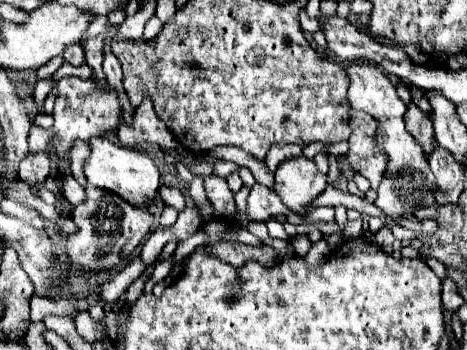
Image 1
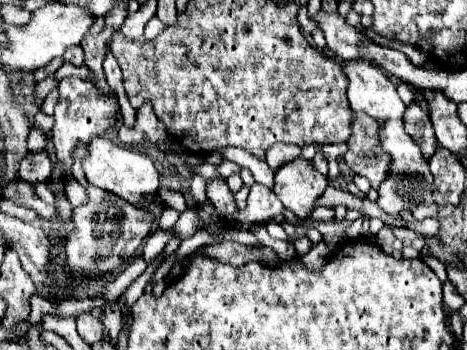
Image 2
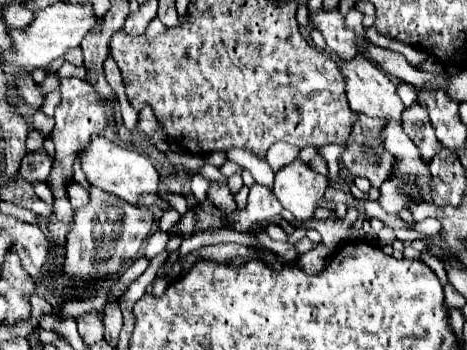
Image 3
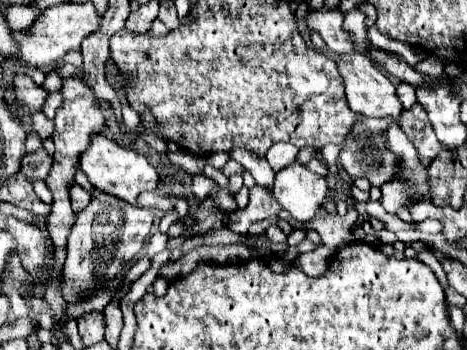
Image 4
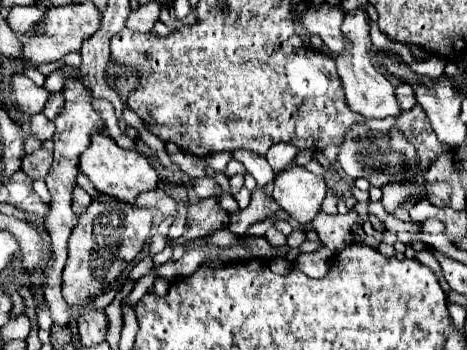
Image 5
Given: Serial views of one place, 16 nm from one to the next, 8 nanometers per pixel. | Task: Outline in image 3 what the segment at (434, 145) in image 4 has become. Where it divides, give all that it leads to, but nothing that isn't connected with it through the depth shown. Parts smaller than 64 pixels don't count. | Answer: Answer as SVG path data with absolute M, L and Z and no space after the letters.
M412 104L410 108L404 110L402 124L404 124L404 130L408 132L408 136L414 140L414 144L420 146L420 154L422 154L424 162L430 162L430 158L442 146L434 136L434 128L428 120L428 112L420 104Z

